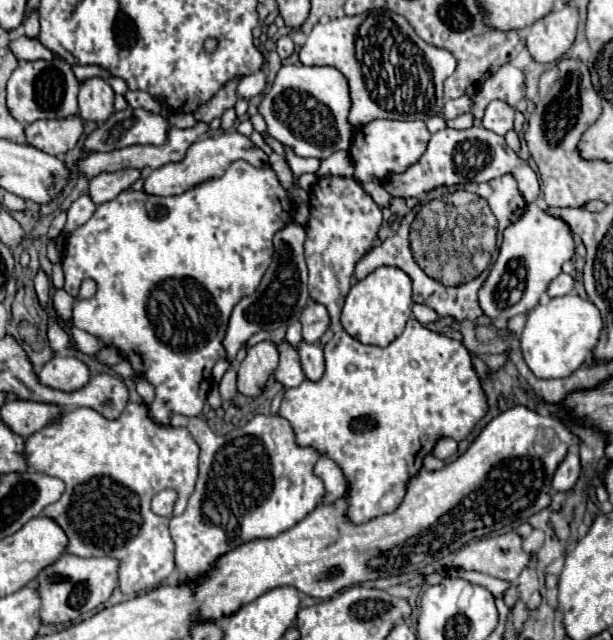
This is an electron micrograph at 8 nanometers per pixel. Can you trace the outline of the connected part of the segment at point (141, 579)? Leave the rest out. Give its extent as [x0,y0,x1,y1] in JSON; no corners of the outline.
[25,403,199,593]

